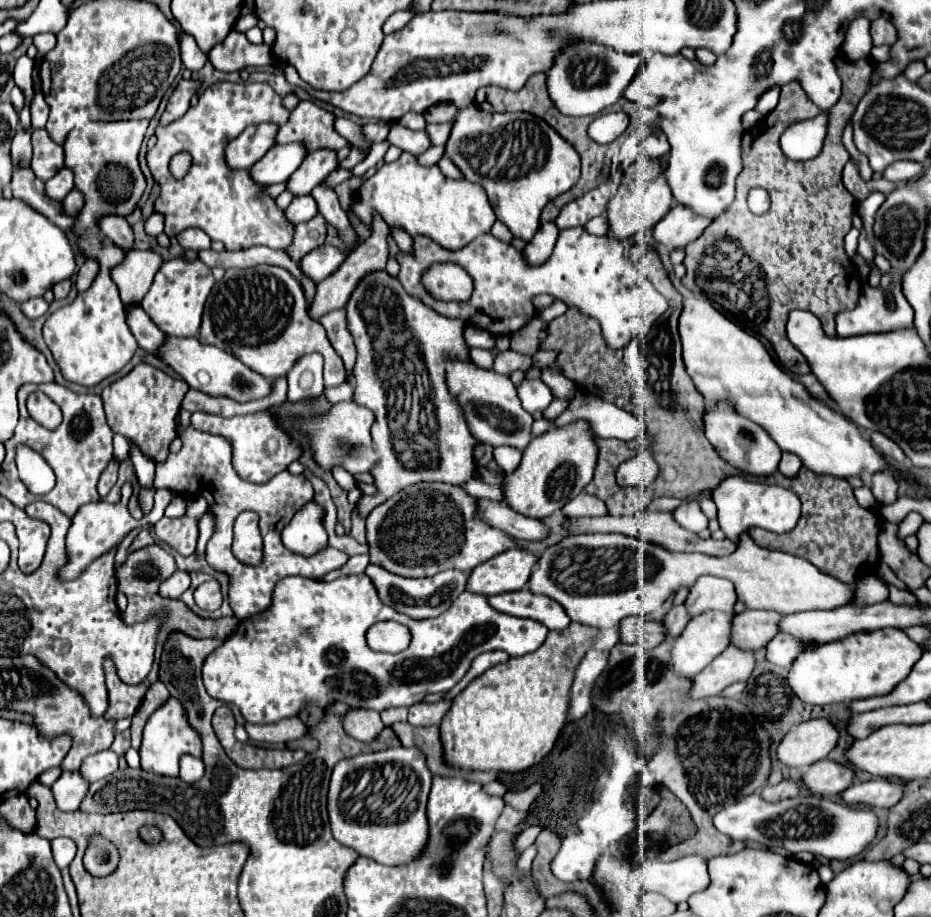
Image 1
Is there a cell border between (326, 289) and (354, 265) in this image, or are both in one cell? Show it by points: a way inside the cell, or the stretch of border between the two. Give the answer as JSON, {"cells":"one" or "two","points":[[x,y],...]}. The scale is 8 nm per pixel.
{"cells":"one","points":[[339,277]]}

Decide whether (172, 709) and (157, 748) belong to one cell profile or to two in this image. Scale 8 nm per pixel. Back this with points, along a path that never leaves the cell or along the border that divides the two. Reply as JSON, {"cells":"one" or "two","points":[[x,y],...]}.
{"cells":"one","points":[[165,710],[155,730]]}

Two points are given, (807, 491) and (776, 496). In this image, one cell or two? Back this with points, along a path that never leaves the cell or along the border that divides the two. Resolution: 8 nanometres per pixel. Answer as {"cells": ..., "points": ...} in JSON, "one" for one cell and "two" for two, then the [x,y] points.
{"cells":"two","points":[[748,532],[752,527],[759,527],[769,532],[784,534],[795,528],[801,515],[801,501],[791,489],[758,483],[750,478]]}

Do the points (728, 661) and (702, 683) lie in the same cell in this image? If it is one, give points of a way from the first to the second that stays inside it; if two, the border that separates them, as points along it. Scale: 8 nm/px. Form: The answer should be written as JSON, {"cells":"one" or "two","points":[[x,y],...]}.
{"cells":"one","points":[[718,675]]}

